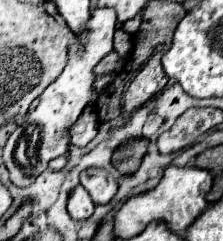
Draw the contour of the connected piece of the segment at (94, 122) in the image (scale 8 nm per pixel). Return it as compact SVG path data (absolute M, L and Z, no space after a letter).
M84 109L80 119L76 121L76 127L72 127L72 145L76 147L86 147L98 133L98 119L94 109Z

